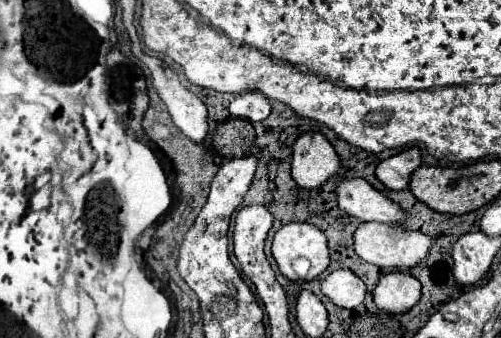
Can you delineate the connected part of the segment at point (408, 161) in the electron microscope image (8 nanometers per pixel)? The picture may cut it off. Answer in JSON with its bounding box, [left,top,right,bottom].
[376,146,422,190]

